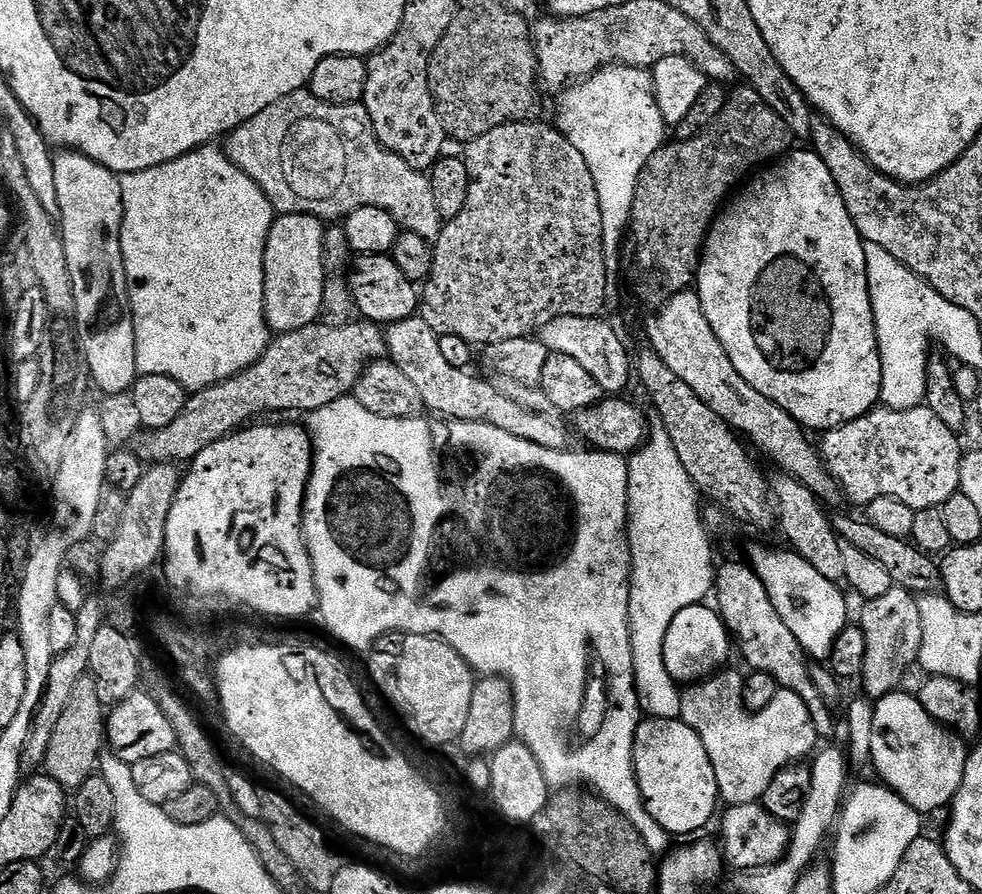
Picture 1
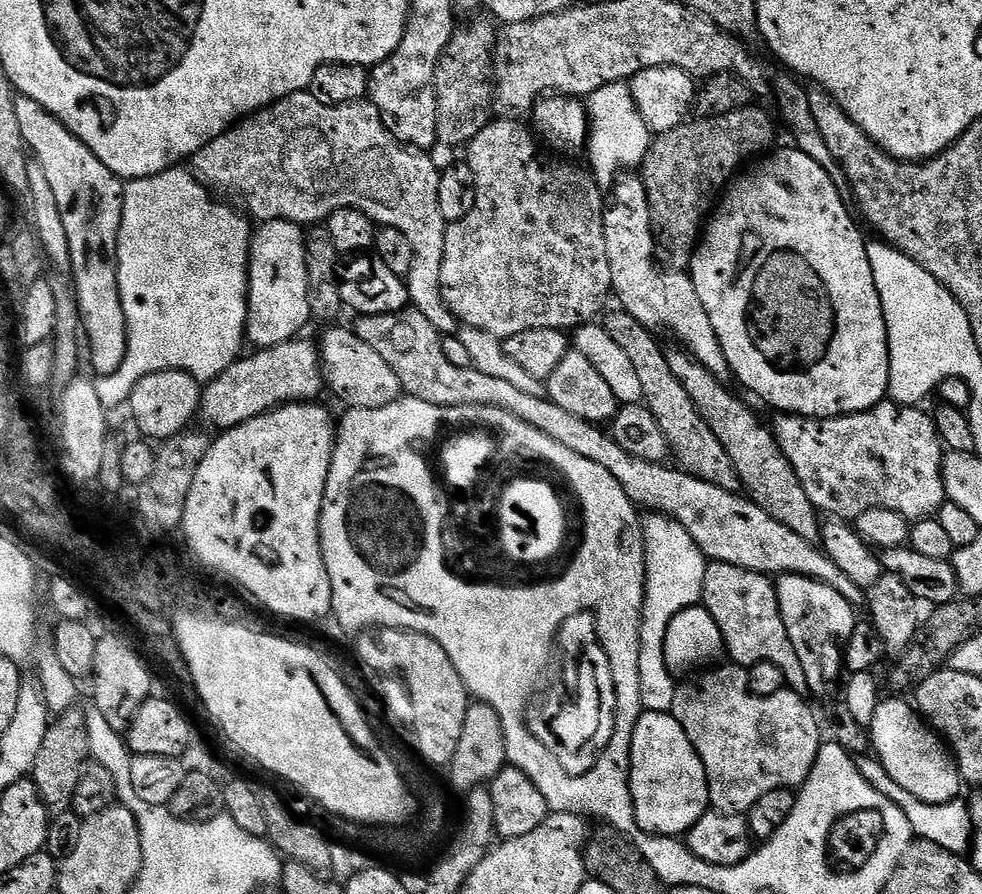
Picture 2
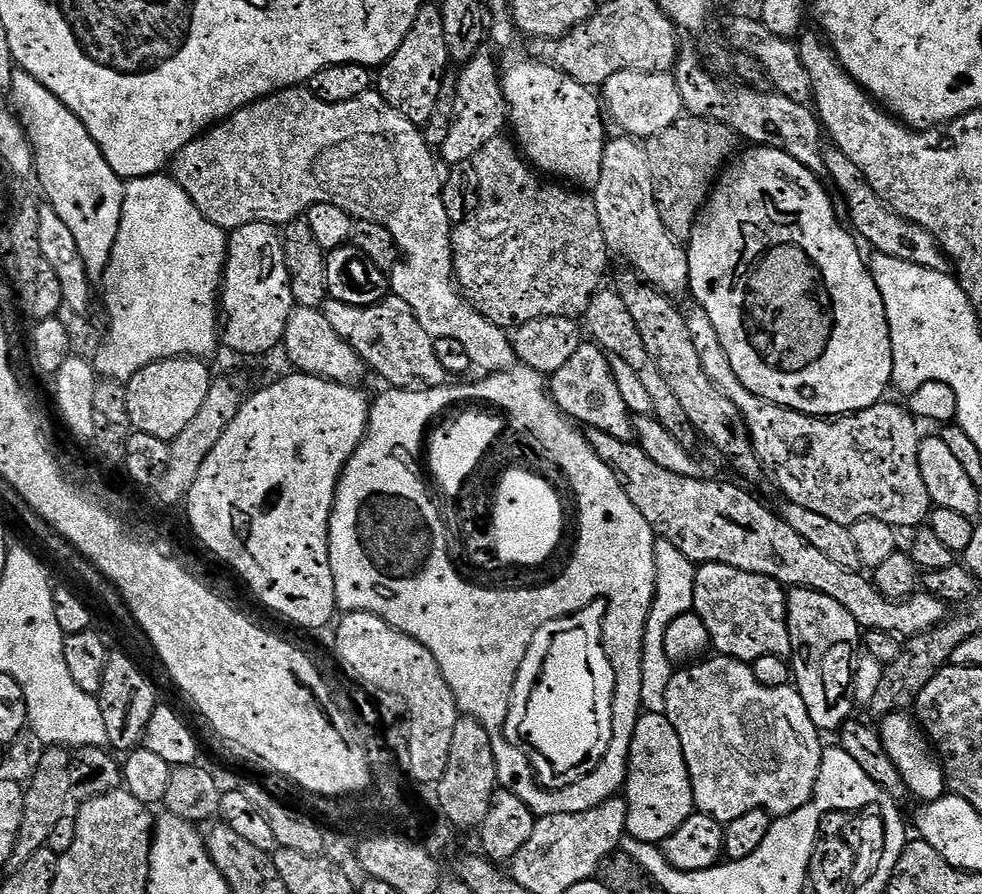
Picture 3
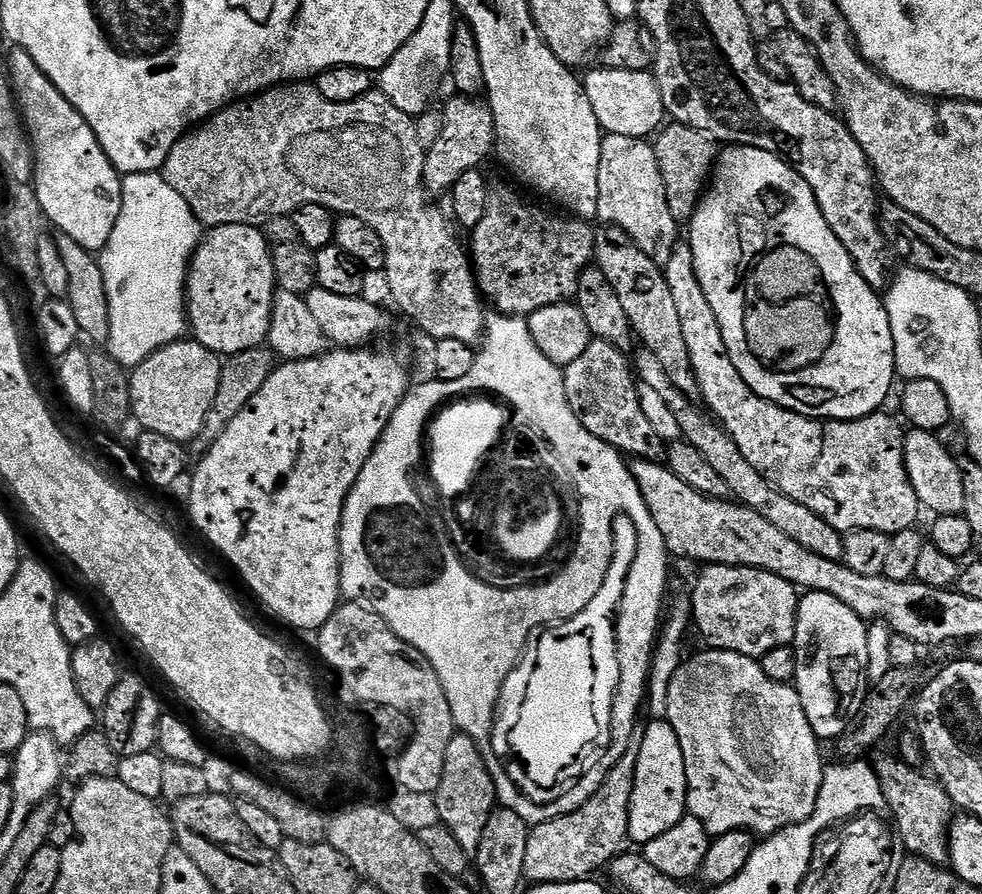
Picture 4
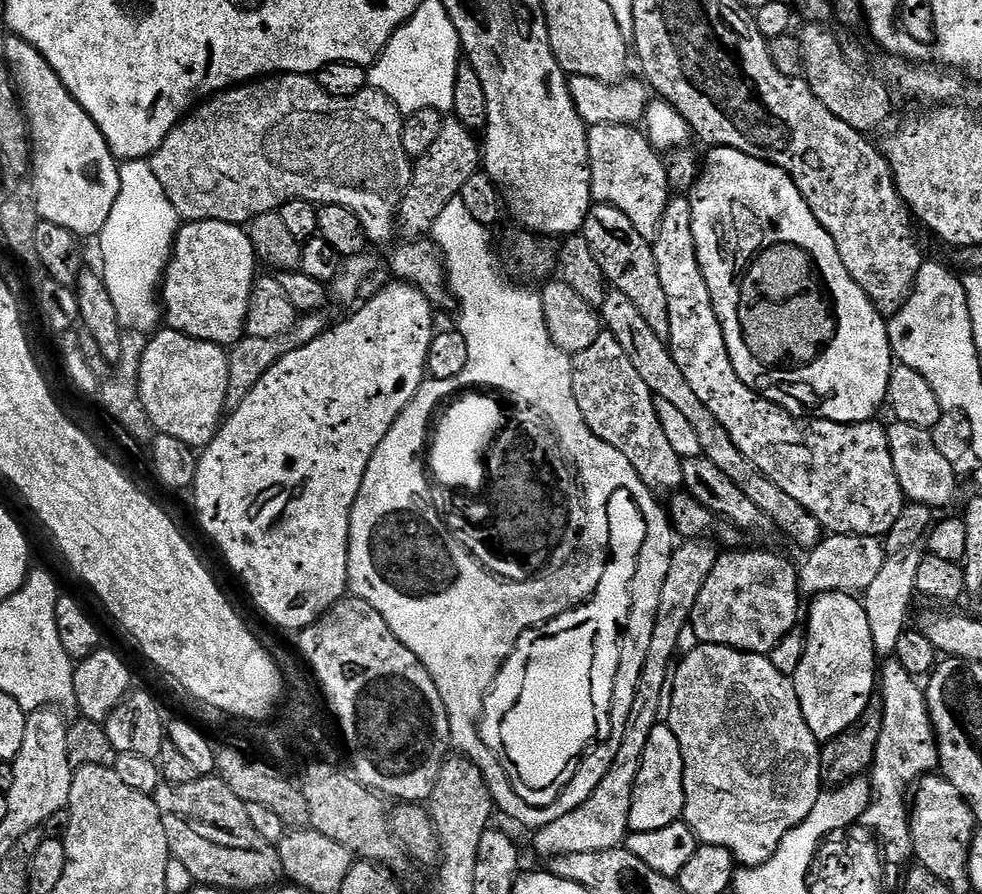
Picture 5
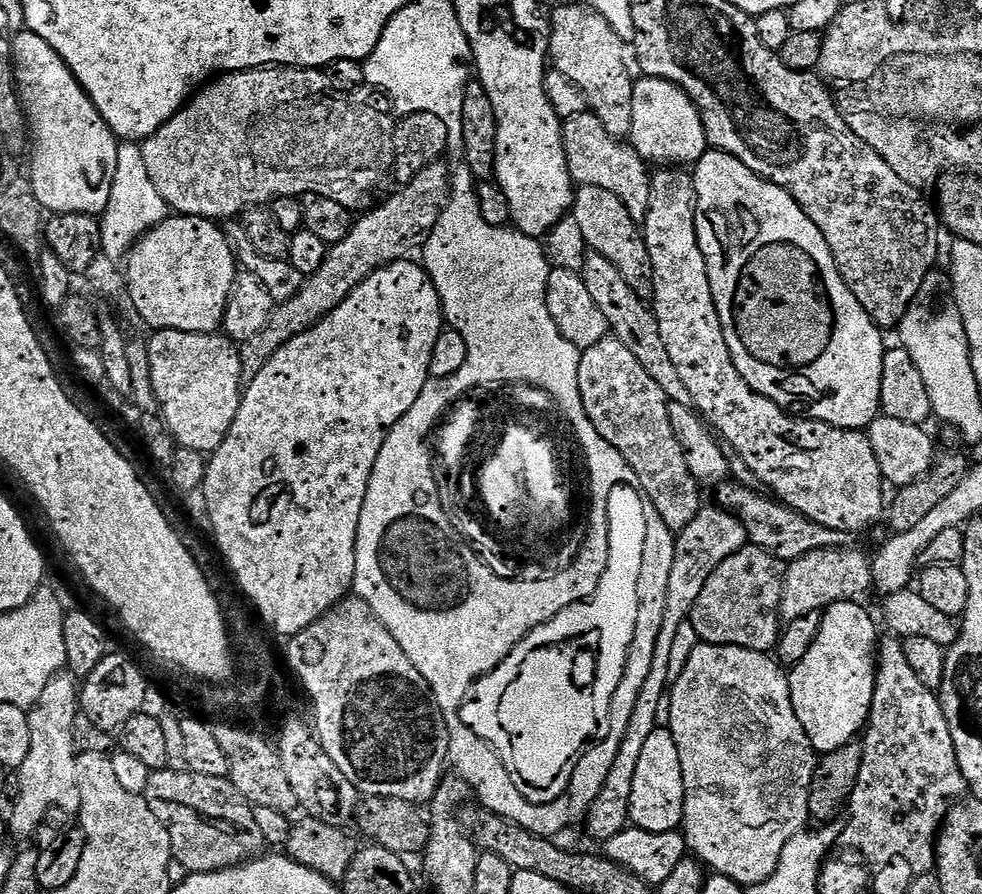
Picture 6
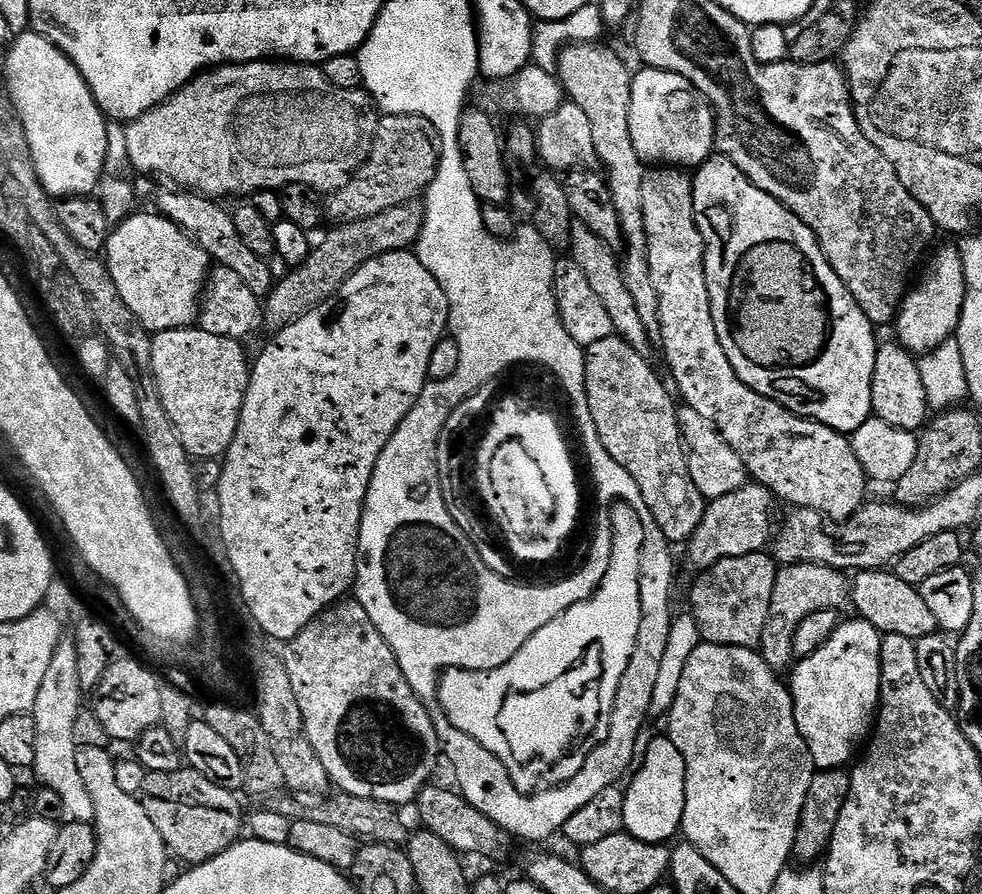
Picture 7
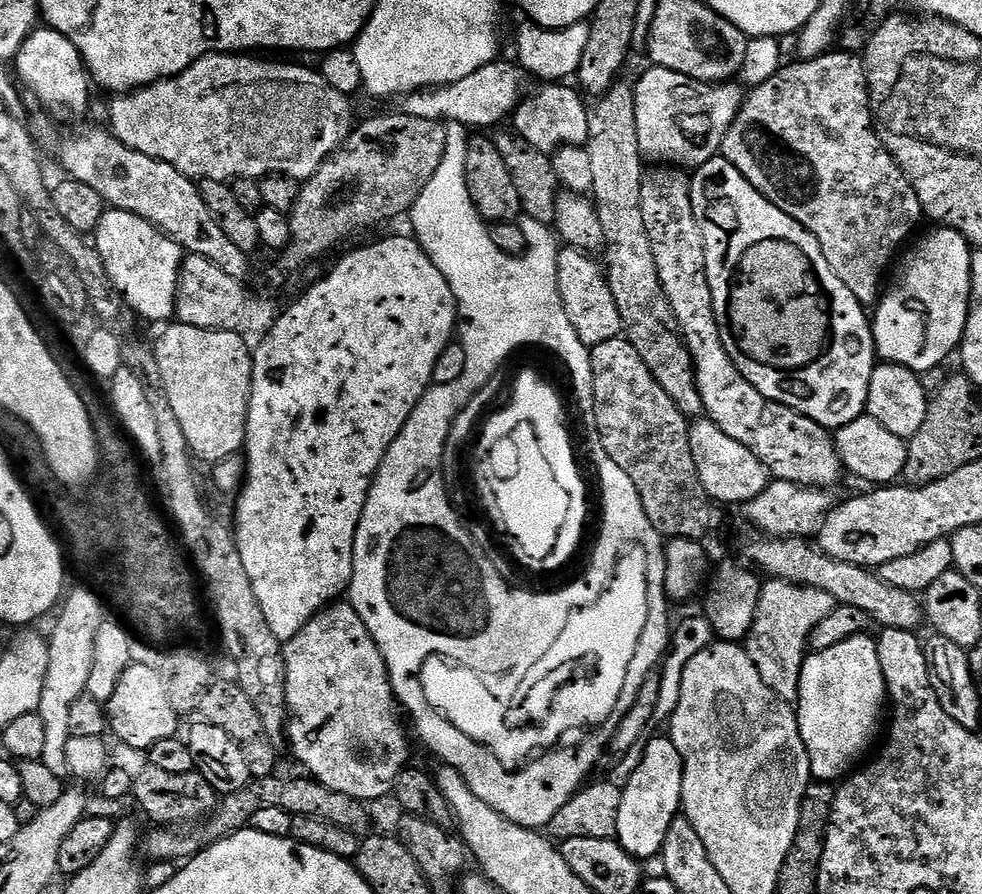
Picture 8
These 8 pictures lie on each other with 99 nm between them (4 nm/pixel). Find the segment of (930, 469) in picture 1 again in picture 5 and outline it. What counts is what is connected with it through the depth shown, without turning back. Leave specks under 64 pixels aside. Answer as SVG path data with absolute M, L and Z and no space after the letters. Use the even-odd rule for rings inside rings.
M680 194L669 199L660 229L655 240L651 241L654 258L657 259L658 273L662 280L662 290L666 290L666 302L670 306L670 334L667 343L672 349L674 362L678 362L678 370L686 382L690 382L694 394L706 405L706 410L726 426L726 434L734 438L734 446L767 480L774 482L794 502L806 506L814 518L818 518L825 530L832 534L854 534L855 536L888 535L890 526L898 522L898 514L902 514L906 497L898 482L898 474L894 474L894 458L890 454L888 428L885 425L869 422L866 424L839 424L829 420L814 420L791 416L785 408L779 408L764 396L759 396L752 388L738 378L734 370L734 362L730 362L730 354L726 350L726 338L722 334L722 326L718 314L714 314L714 302L710 298L710 290L706 290L706 278L702 278L702 270L698 266L698 254L692 229L692 201L687 195Z

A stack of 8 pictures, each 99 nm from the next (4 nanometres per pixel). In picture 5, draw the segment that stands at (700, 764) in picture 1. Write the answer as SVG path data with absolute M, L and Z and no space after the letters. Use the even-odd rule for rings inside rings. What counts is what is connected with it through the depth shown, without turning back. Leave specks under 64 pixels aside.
M661 722L654 726L654 731L650 733L650 739L646 741L646 750L642 754L642 766L638 770L638 778L634 786L634 798L630 806L630 818L628 819L628 827L634 832L649 832L650 830L662 830L662 826L670 826L677 823L684 814L684 763L682 762L682 746L678 746L678 738L674 738L674 730L668 728L667 723Z

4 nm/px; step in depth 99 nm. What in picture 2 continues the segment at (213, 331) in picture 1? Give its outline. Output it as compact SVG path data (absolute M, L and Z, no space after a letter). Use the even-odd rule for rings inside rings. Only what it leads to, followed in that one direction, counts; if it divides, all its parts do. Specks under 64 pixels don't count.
M177 166L160 172L157 176L147 176L141 180L130 180L124 184L124 209L122 210L122 226L118 234L118 290L122 294L122 310L126 314L126 358L122 366L109 376L101 376L95 381L98 390L98 402L106 410L113 410L121 404L127 405L132 396L134 386L142 382L150 374L158 374L166 370L178 370L190 374L196 380L207 382L218 378L222 370L226 370L236 360L240 359L246 348L246 318L248 317L248 259L252 245L253 225L249 217L239 207L231 208L220 200L212 200L213 193L187 167Z

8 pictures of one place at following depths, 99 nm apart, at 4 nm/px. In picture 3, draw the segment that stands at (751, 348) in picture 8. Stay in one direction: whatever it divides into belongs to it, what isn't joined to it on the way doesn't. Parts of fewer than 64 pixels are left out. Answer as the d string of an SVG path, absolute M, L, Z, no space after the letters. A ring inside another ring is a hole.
M752 146L747 150L749 152L741 151L720 173L712 195L692 228L692 237L686 242L690 266L688 292L696 299L693 300L695 307L706 310L710 322L714 322L714 330L718 330L718 342L722 342L722 350L726 350L726 358L730 358L734 374L738 374L742 386L746 386L746 390L750 390L758 398L807 416L821 418L850 416L854 412L861 412L881 403L885 399L884 391L892 384L890 326L882 294L872 277L869 261L866 256L864 260L863 254L860 253L861 245L857 237L845 227L842 220L840 225L840 220L836 217L836 208L824 189L825 181L817 173L777 148Z

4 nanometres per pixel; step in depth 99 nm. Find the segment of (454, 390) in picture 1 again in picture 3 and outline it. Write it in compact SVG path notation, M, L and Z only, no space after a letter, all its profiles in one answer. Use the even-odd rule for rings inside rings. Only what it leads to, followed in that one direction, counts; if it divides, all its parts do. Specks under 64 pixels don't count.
M390 294L374 306L350 306L350 302L329 298L324 301L322 311L326 322L334 326L334 332L354 346L365 365L371 371L373 368L385 380L385 385L424 392L449 383L446 366L442 366L442 362L438 362L438 354L434 354L434 339L426 334L414 311L402 298ZM597 428L587 429L586 435L594 454L598 454L598 458L602 458L620 479L630 502L634 502L638 514L650 522L657 537L678 546L678 550L697 566L724 563L750 574L764 575L789 589L809 588L821 592L826 598L834 598L838 606L855 618L861 629L870 632L886 630L901 638L911 638L937 628L949 615L949 605L923 590L906 600L891 600L882 595L863 571L846 570L846 566L838 566L838 562L826 558L826 554L810 546L806 538L794 534L779 514L771 512L762 501L755 500L747 492L749 489L739 483L670 474L670 470L658 466L658 462L632 440L614 438L614 434Z

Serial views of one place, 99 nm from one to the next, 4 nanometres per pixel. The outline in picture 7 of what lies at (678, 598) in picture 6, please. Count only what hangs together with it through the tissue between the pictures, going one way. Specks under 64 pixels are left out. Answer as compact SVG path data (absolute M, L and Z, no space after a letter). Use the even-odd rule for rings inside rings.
M755 482L743 484L738 490L734 490L734 494L722 494L722 498L711 501L704 509L702 522L698 522L698 530L694 530L694 534L686 542L689 566L701 573L720 559L765 551L774 539L772 503L772 491Z

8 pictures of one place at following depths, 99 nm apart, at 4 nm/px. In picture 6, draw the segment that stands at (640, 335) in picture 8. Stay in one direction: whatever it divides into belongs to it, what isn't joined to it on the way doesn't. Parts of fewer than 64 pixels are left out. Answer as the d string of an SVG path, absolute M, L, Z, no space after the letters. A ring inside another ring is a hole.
M587 3L584 4L564 4L561 8L551 9L550 31L548 34L548 54L550 64L555 71L566 74L566 78L575 88L583 94L587 107L606 126L610 135L617 138L628 138L632 134L632 123L634 122L634 75L628 69L628 64L624 61L624 48L626 42L610 30L610 22L606 22L600 14L592 9Z

